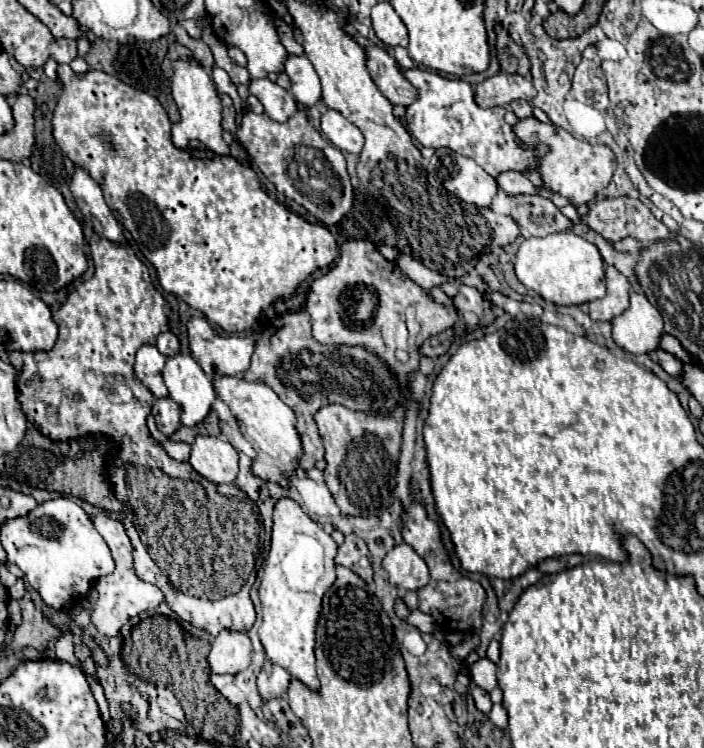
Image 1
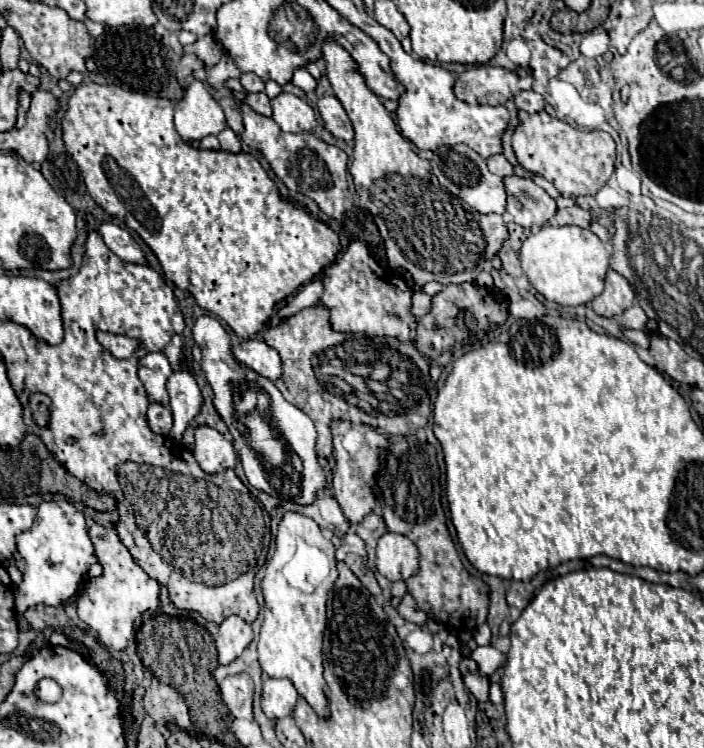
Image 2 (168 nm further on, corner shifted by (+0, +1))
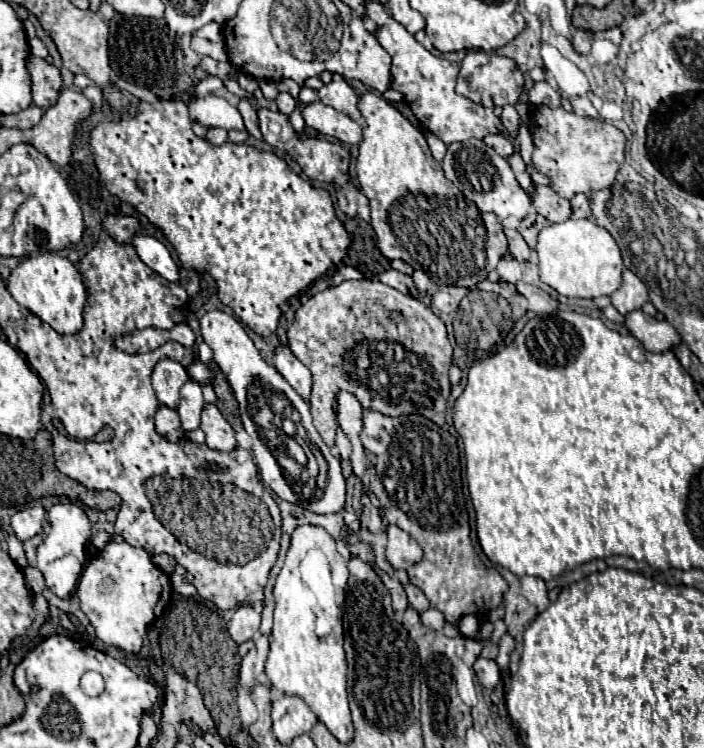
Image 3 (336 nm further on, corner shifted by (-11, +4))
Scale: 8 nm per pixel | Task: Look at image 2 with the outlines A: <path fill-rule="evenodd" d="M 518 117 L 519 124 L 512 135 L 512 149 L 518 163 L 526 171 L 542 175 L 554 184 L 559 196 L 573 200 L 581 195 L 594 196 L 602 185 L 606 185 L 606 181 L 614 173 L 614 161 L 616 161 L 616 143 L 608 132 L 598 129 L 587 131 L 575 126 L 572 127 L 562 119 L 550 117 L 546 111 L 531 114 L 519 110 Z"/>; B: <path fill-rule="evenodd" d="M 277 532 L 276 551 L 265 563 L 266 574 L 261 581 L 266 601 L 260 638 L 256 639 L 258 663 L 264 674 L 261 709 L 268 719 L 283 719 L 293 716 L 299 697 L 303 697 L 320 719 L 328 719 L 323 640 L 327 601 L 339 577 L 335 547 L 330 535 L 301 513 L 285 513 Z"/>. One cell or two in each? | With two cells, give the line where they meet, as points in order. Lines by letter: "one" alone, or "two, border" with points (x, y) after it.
A: one
B: two, border (264, 676), (287, 678), (299, 696)

